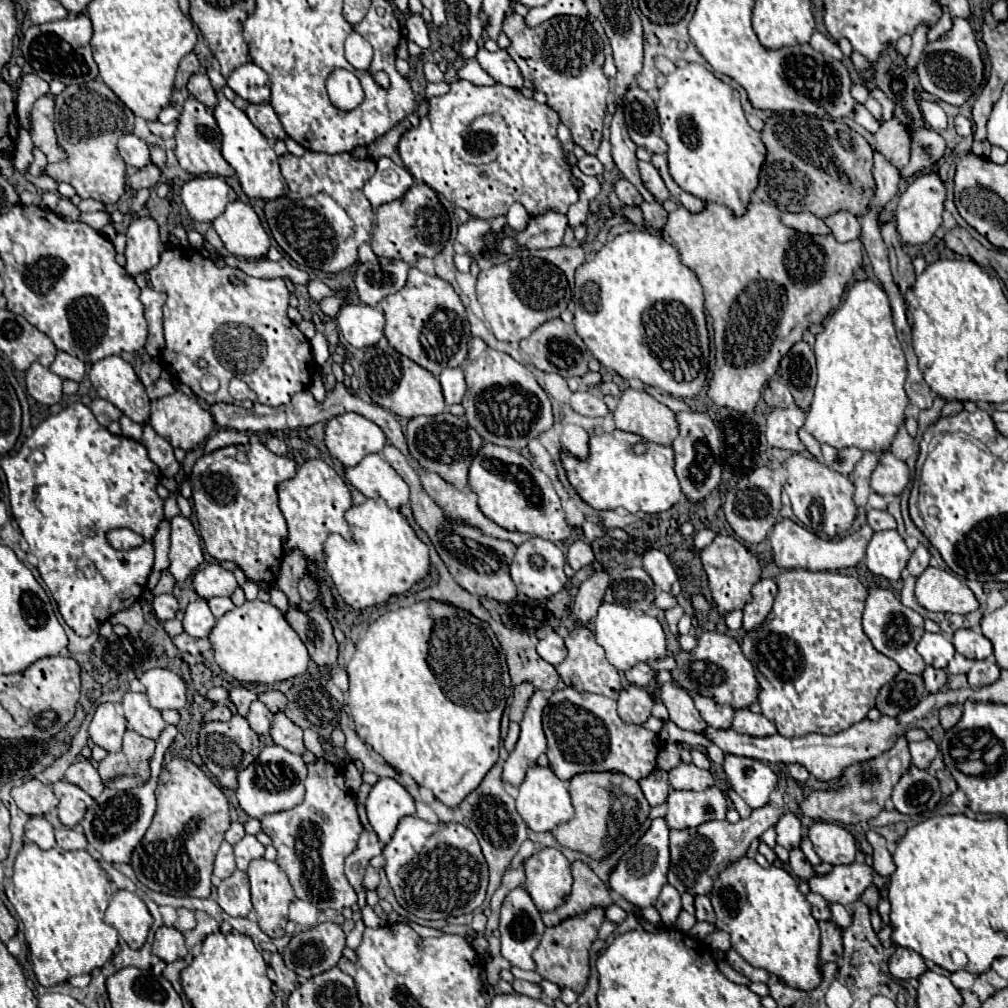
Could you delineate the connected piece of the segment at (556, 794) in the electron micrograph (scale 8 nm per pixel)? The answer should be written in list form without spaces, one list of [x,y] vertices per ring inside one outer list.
[[[532,766],[528,770],[526,780],[520,786],[520,794],[516,798],[516,810],[526,822],[526,826],[532,828],[534,832],[552,832],[558,824],[570,822],[574,814],[566,784],[560,778],[556,778],[556,774],[550,768],[540,768],[540,766]]]

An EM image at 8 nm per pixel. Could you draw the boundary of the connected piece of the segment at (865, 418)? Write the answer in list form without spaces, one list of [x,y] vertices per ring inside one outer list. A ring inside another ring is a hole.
[[[872,280],[856,282],[848,290],[846,300],[824,322],[824,330],[816,334],[814,354],[818,362],[818,382],[814,386],[814,398],[806,414],[804,430],[812,434],[820,444],[828,444],[838,450],[850,446],[872,454],[890,450],[898,428],[904,424],[904,410],[908,406],[904,382],[908,372],[902,346],[894,332],[890,302],[884,288]]]

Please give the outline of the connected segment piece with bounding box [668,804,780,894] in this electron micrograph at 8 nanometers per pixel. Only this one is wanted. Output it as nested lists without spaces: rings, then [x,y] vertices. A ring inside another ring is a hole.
[[[766,804],[752,812],[750,818],[730,824],[726,820],[712,820],[700,824],[692,830],[670,830],[670,872],[668,882],[678,892],[688,894],[708,894],[712,890],[712,882],[720,870],[728,866],[728,862],[746,854],[750,842],[762,836],[764,830],[772,828],[780,818],[780,810],[774,804]]]

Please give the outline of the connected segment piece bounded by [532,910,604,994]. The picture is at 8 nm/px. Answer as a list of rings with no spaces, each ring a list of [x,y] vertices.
[[[590,910],[584,918],[570,918],[554,928],[546,928],[540,946],[534,950],[536,972],[542,974],[546,980],[558,984],[560,988],[570,988],[576,994],[582,994],[590,974],[588,952],[592,942],[598,938],[598,928],[604,922],[604,910]]]

